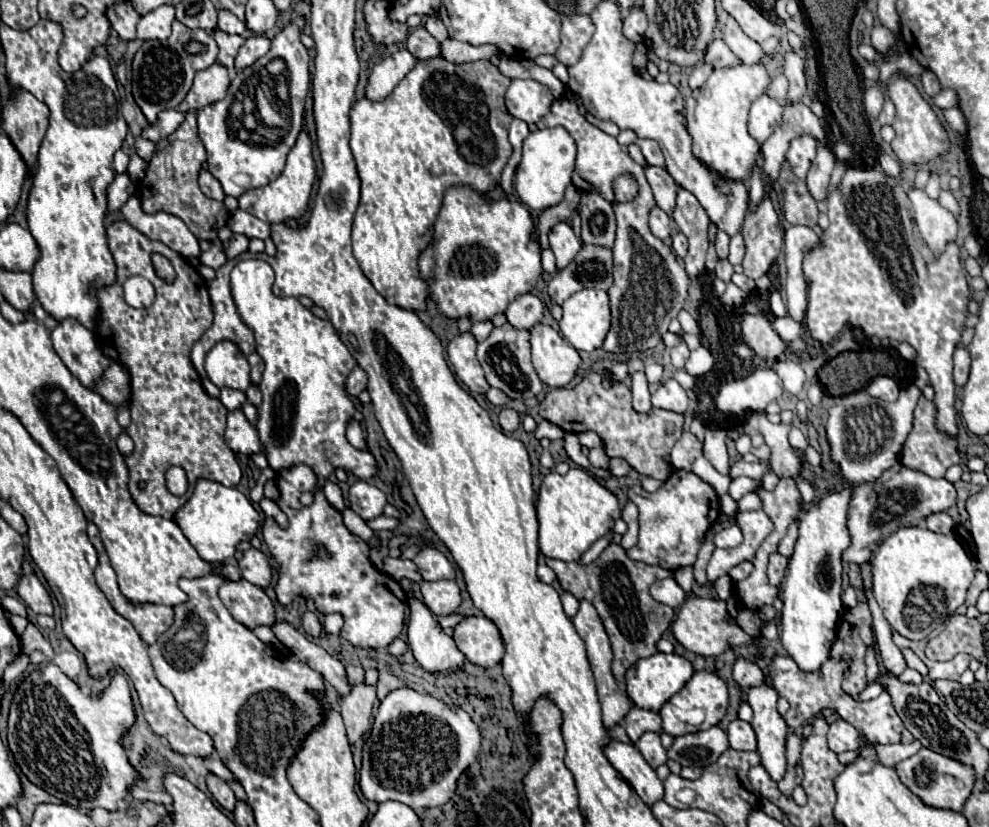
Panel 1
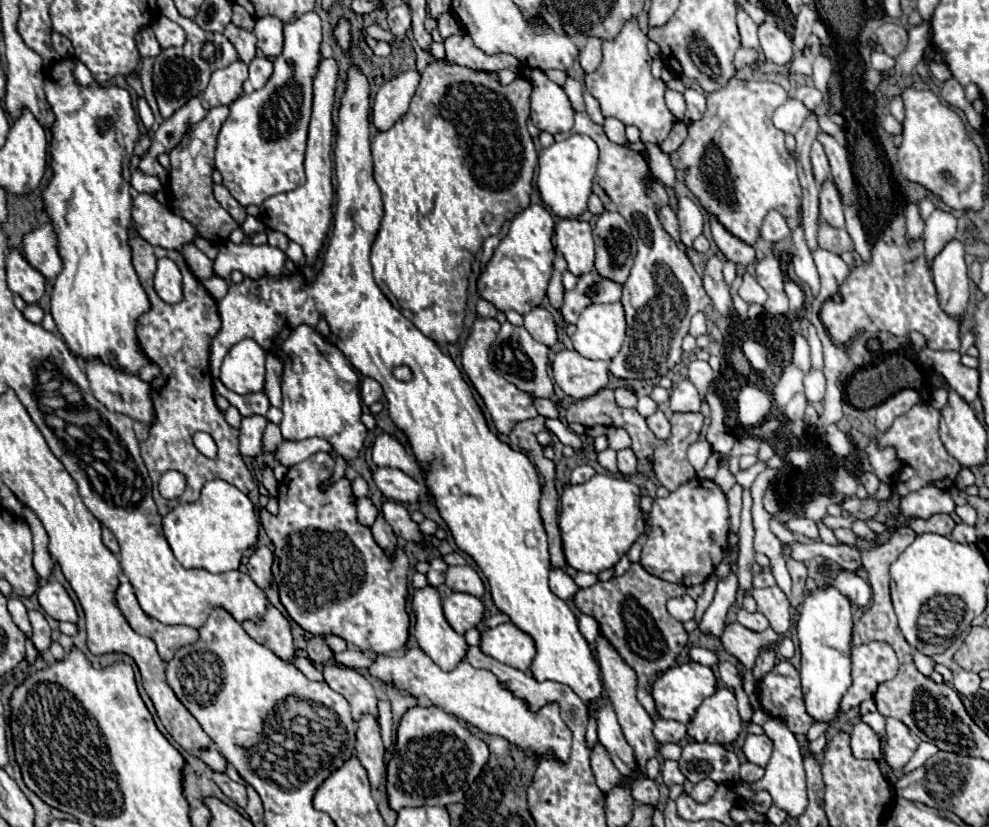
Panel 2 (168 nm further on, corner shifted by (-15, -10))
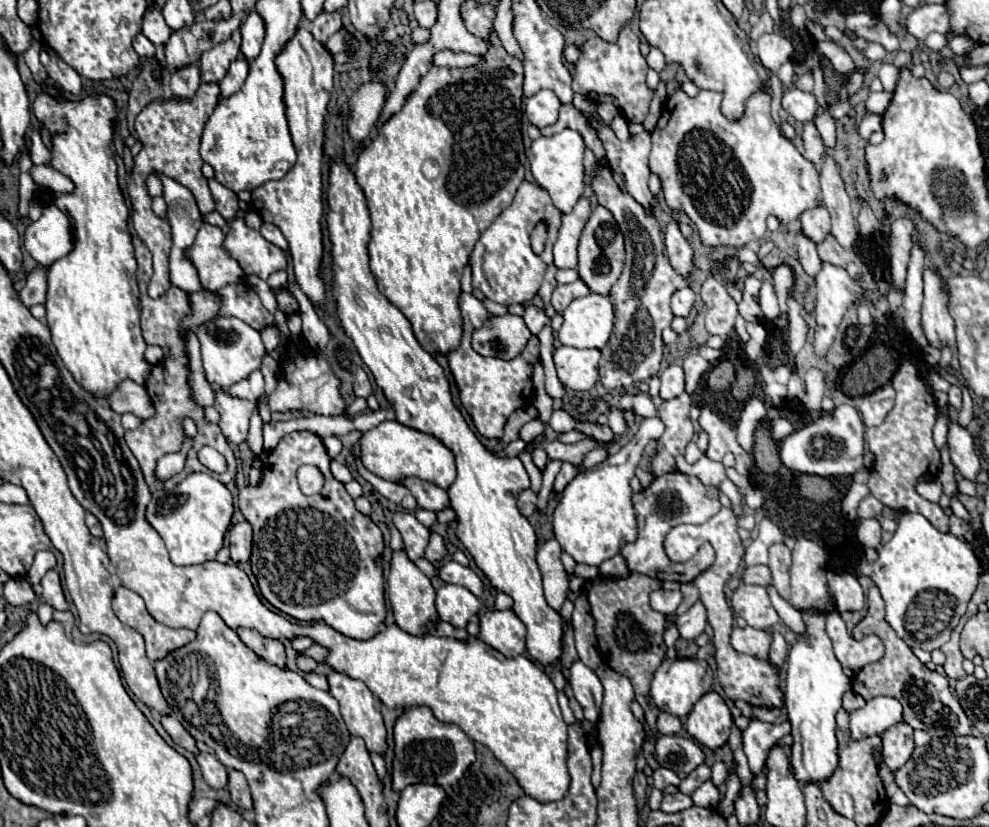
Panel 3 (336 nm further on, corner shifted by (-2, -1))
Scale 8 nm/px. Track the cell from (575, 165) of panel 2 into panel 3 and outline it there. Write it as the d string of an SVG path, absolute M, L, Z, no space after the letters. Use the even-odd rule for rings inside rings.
M563 130L551 138L537 138L531 144L531 156L529 156L529 164L531 164L531 172L537 180L539 186L543 186L549 194L553 204L563 212L571 212L571 208L577 204L577 200L583 194L585 188L585 166L583 166L583 152L585 152L585 144L579 132L575 130Z

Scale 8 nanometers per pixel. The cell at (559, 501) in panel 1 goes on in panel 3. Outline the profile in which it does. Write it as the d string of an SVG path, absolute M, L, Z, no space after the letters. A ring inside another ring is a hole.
M645 418L629 444L621 446L617 454L609 456L599 466L585 470L569 482L561 502L555 508L553 530L561 548L571 554L575 562L599 566L601 562L619 554L625 544L637 540L637 522L631 502L633 490L629 480L635 476L635 466L639 464L645 444L653 438L659 438L663 430L665 424L659 418Z

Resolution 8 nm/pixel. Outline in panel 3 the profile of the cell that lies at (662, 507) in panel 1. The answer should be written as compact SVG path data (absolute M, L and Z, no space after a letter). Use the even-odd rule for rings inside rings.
M669 472L663 476L657 476L649 488L633 496L635 512L637 512L637 528L639 528L639 538L633 544L627 544L621 554L627 560L627 566L631 572L639 572L657 580L675 580L675 582L691 582L699 572L705 572L713 560L715 552L711 544L703 544L699 552L687 562L687 564L673 564L663 550L663 540L669 534L671 528L679 524L705 524L715 512L719 512L721 502L715 498L707 498L705 486L697 476L681 474L681 472Z

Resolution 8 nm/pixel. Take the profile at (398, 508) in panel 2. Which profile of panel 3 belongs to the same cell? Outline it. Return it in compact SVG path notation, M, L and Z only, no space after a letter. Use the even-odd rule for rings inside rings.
M395 512L393 524L401 532L401 538L403 538L403 544L405 544L405 550L407 550L409 560L423 558L423 552L425 552L425 548L429 544L429 536L431 536L429 528L425 528L409 512Z

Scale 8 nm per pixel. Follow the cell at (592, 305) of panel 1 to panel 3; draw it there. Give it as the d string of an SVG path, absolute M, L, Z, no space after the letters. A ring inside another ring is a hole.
M587 294L583 298L573 300L567 310L563 312L563 326L557 332L557 338L563 346L571 348L603 348L613 330L613 306L607 296L601 294Z

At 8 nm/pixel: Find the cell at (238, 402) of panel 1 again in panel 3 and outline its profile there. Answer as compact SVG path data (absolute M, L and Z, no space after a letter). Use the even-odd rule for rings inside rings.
M261 370L251 372L245 380L233 384L227 392L233 394L233 396L239 396L239 398L255 402L261 396L261 392L263 392L263 374L261 374Z

